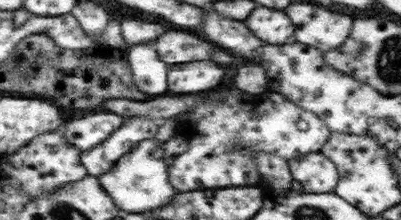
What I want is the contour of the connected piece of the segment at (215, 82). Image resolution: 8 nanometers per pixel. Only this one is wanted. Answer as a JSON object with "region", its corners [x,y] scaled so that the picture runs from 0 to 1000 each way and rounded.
{"region":[[[476,282],[466,300],[424,300],[424,427],[486,427],[541,409],[556,382],[566,318],[541,282]]]}

